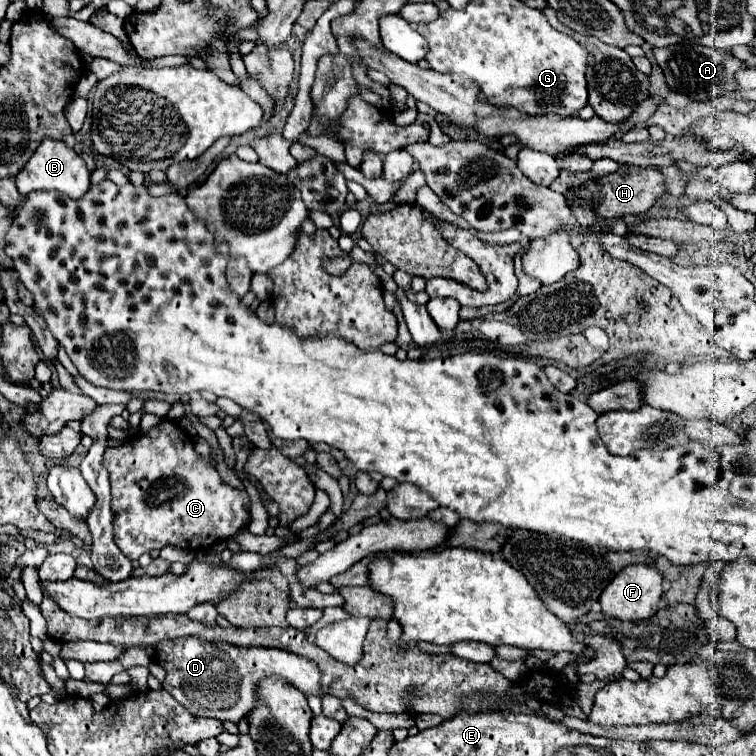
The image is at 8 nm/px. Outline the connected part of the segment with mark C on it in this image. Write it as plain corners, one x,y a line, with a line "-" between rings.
166,417
140,437
134,437
120,447
106,449
104,465
110,473
112,483
114,541
120,551
130,557
130,561
138,561
142,553
150,553
152,549
162,549
166,545
174,545
186,551
206,549
218,541
228,539
238,529
244,529
248,525
248,495
226,485
220,479
218,471
212,465
206,465
202,457
198,457
192,437
184,429
180,429
178,423
172,423

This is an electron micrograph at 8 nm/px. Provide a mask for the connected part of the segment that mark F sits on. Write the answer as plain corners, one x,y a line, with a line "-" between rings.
630,565
626,569
622,569
622,573
618,573
618,577
614,577
614,581
602,591
600,595
600,605
602,605
602,613
622,619
622,621
640,621
640,619
648,619
658,611
658,603
664,595
664,579
658,573
656,567
652,565

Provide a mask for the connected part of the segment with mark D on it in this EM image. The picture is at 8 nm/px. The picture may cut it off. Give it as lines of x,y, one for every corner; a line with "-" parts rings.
182,637
162,641
156,653
158,665
166,669
162,687
178,699
194,717
214,717
220,721
238,723
256,705
258,683
266,677
278,675
294,685
304,695
322,697
322,671
312,659
282,649
240,649
226,643
210,643
196,637

